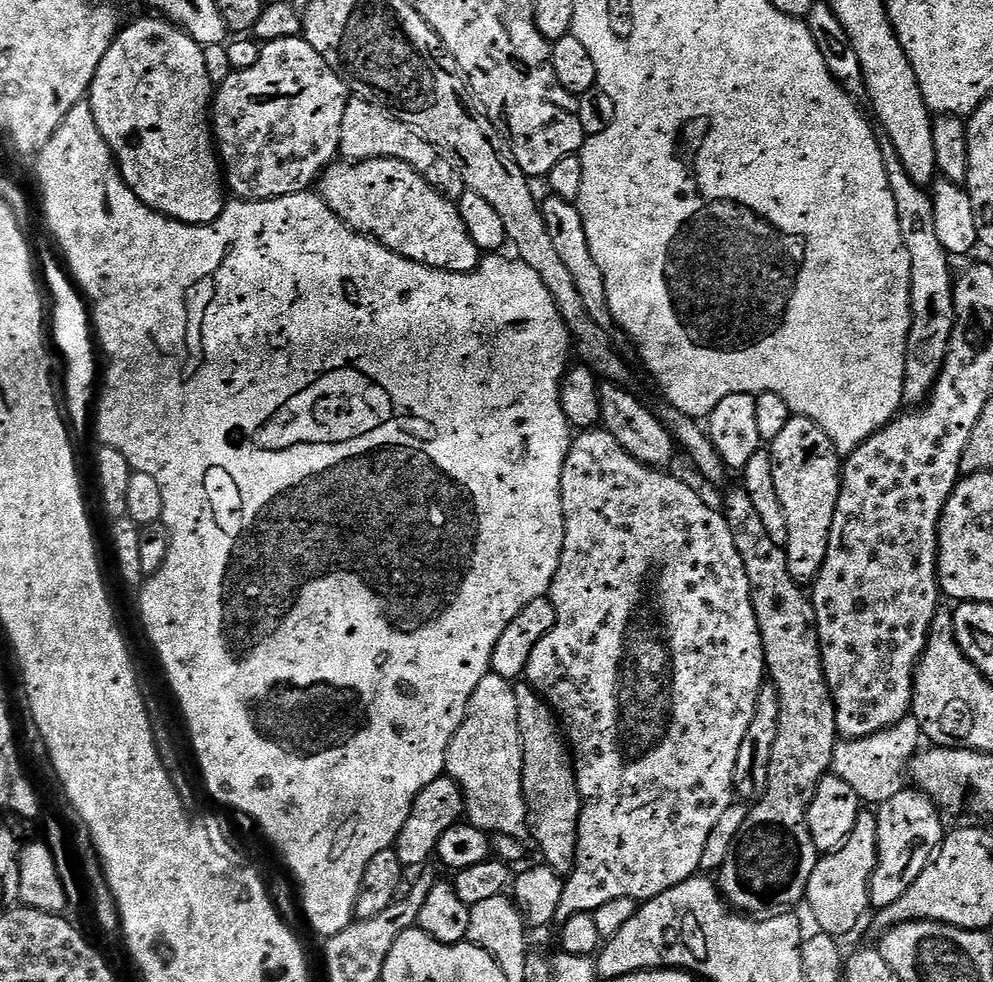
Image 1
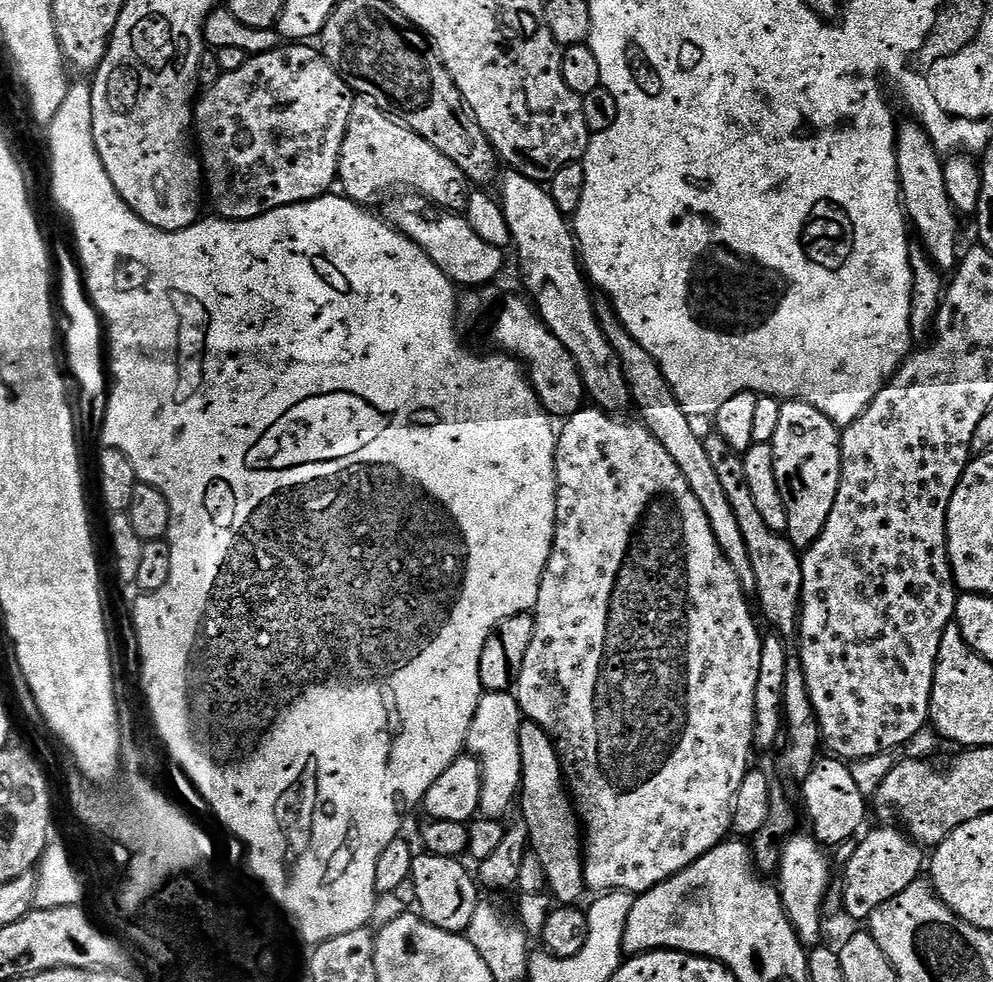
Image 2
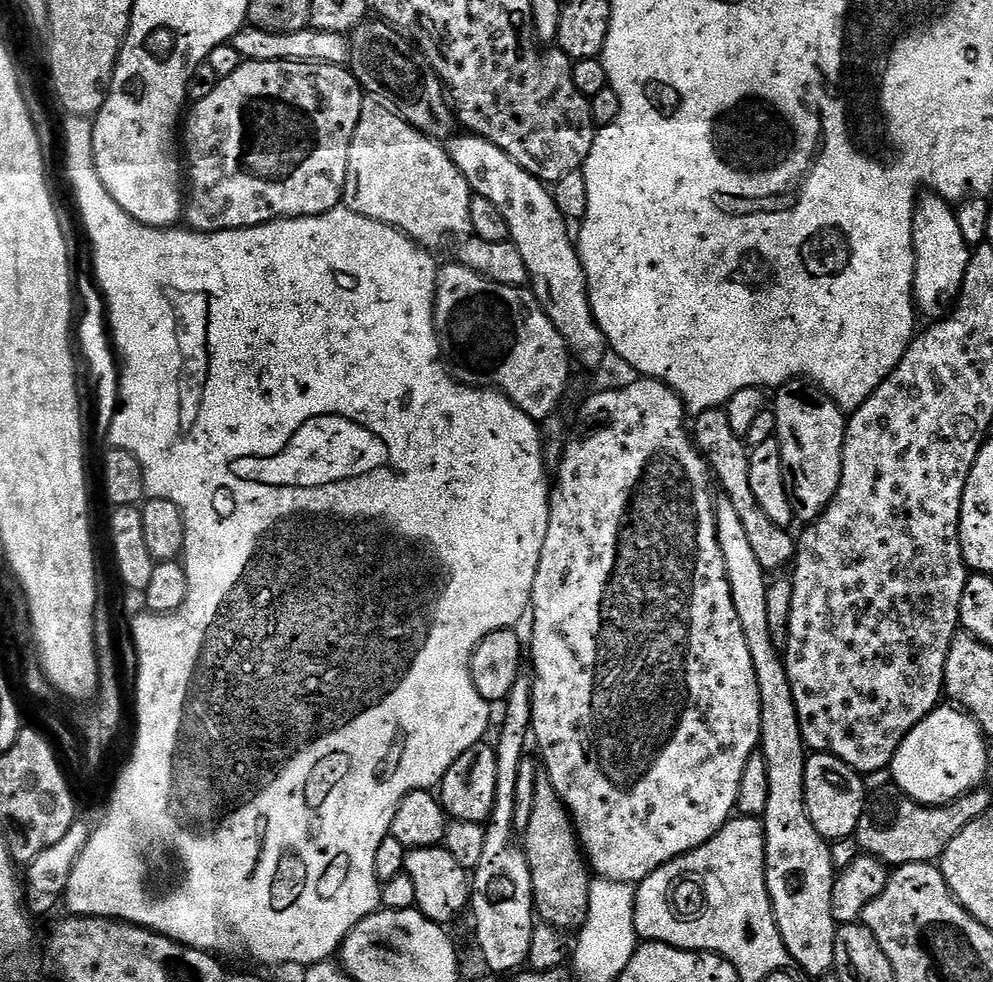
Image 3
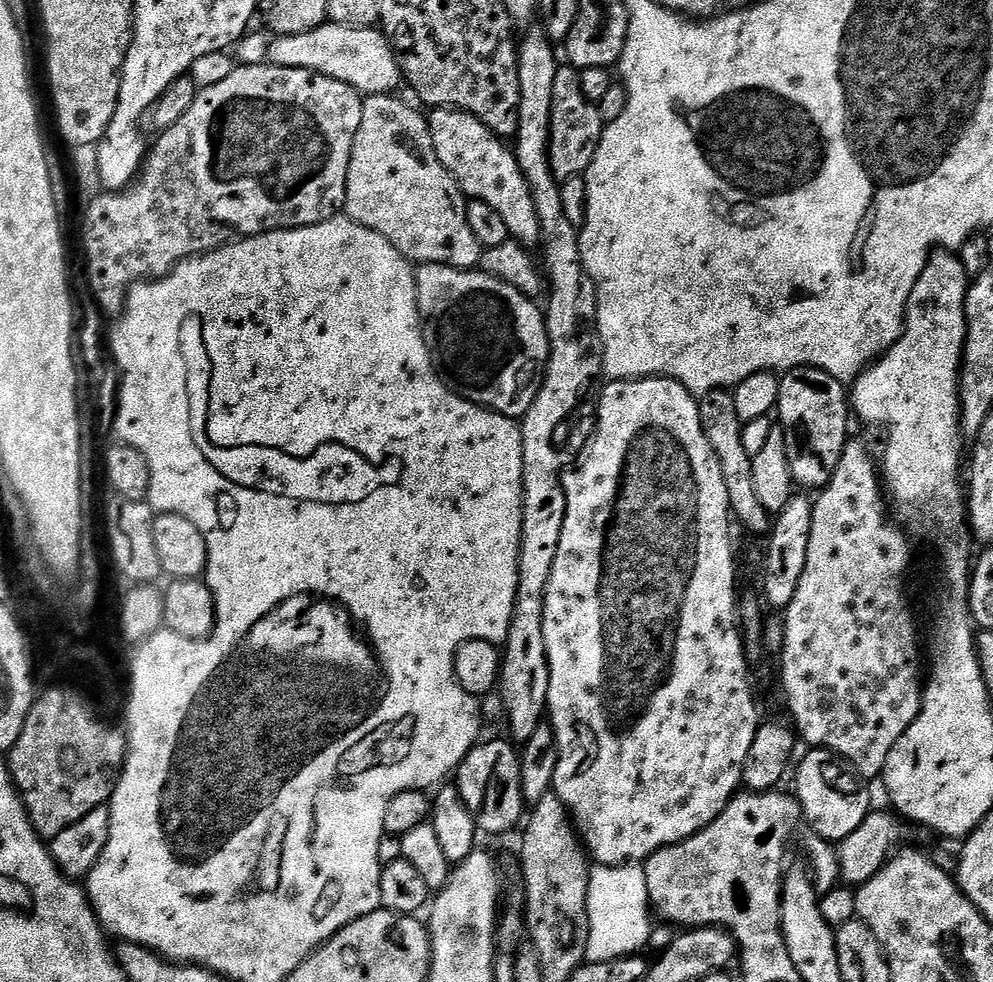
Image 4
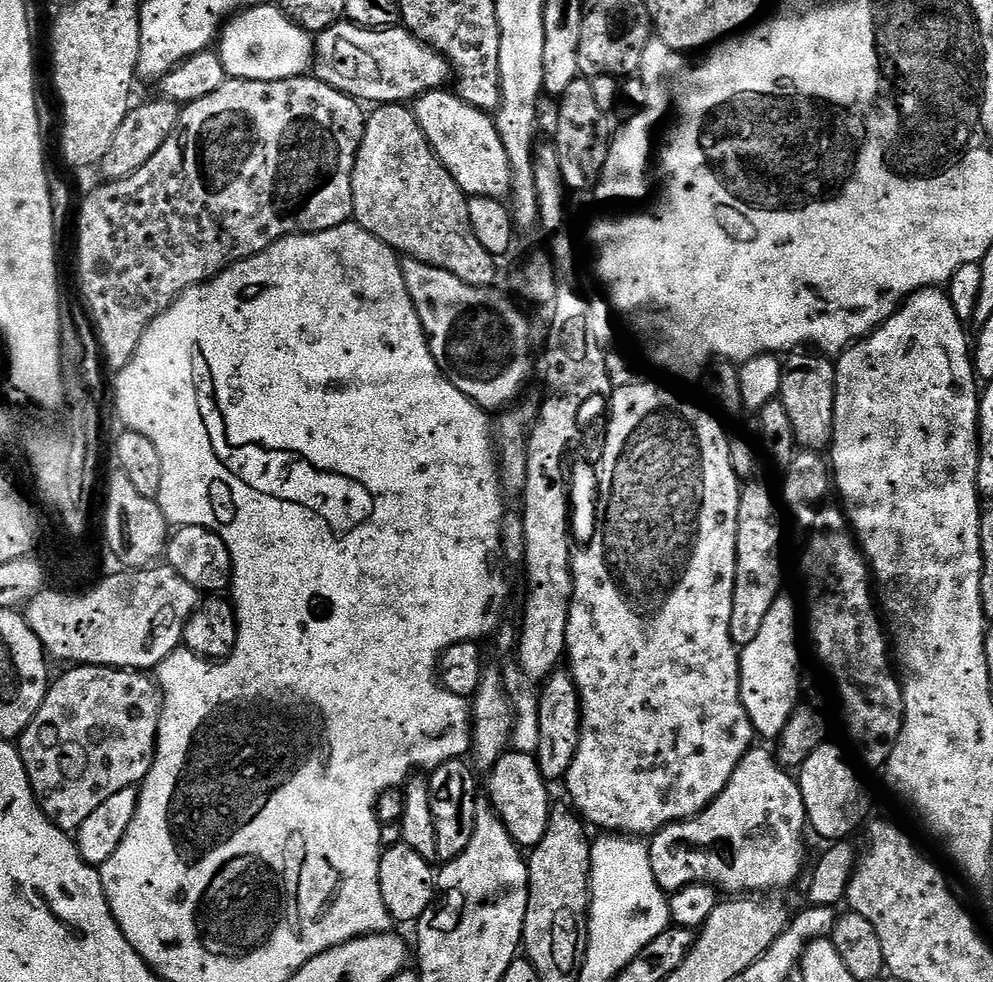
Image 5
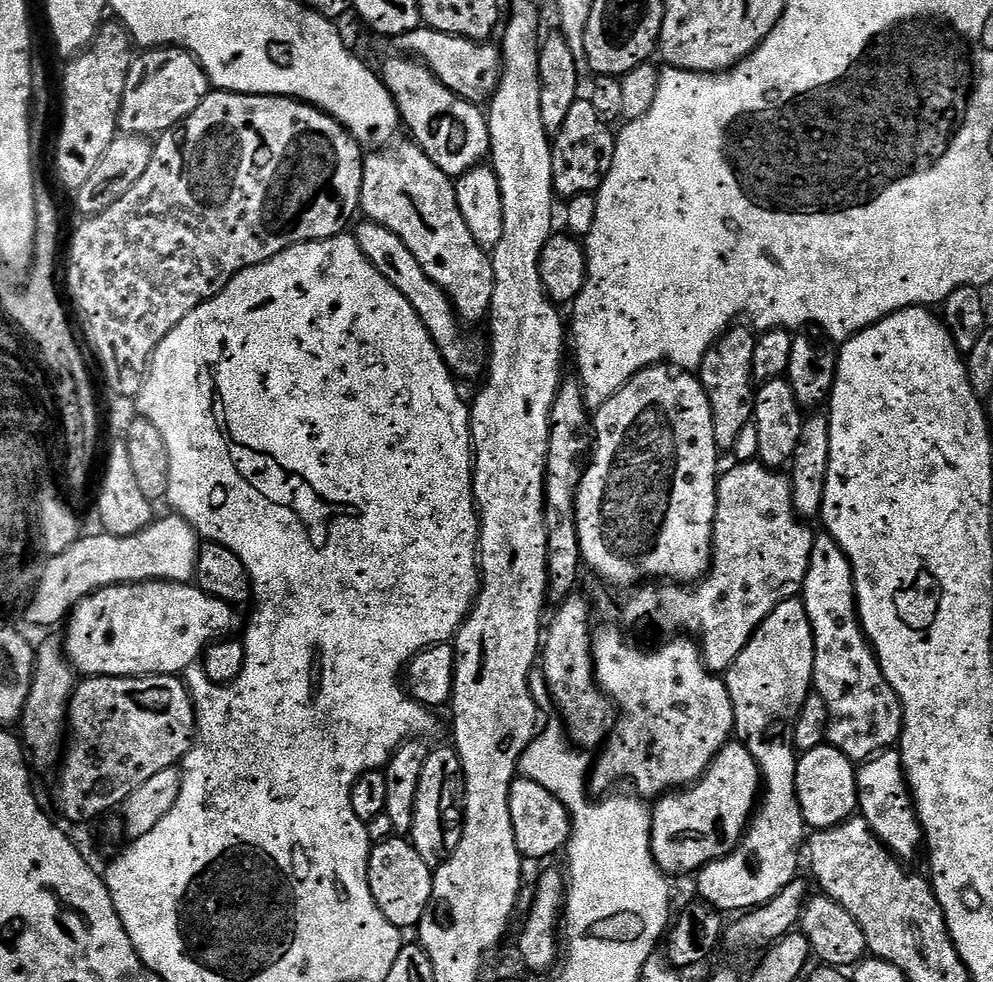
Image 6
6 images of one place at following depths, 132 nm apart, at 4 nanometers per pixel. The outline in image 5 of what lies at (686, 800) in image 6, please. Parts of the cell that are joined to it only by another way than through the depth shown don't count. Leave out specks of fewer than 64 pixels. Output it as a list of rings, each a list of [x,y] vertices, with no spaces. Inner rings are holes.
[[[749,747],[747,754],[742,758],[742,762],[738,762],[730,782],[726,782],[722,794],[714,797],[710,802],[710,806],[706,806],[700,811],[698,816],[692,816],[688,820],[680,820],[676,824],[665,824],[659,832],[651,837],[650,843],[647,845],[648,861],[656,879],[656,885],[663,888],[665,893],[677,892],[691,884],[707,884],[724,894],[768,894],[771,893],[768,892],[771,888],[788,888],[799,878],[800,871],[804,868],[804,828],[806,832],[806,817],[804,814],[804,803],[800,797],[800,790],[797,781],[793,777],[791,780],[788,777],[791,775],[773,760],[769,749],[767,752],[764,748],[756,747]]]

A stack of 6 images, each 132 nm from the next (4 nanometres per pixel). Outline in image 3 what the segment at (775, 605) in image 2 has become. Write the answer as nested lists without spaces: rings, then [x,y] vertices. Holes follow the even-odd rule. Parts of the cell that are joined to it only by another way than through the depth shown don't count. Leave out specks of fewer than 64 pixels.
[[[711,408],[695,413],[693,422],[690,424],[690,435],[696,448],[700,451],[708,463],[711,475],[718,485],[719,491],[734,505],[740,520],[746,529],[746,535],[751,543],[754,554],[758,562],[762,562],[764,571],[769,574],[776,574],[779,568],[787,569],[796,559],[796,541],[795,535],[787,528],[774,526],[770,522],[762,506],[758,506],[758,501],[754,498],[750,487],[750,451],[745,437],[734,434],[734,429],[730,426],[730,418],[724,408]]]

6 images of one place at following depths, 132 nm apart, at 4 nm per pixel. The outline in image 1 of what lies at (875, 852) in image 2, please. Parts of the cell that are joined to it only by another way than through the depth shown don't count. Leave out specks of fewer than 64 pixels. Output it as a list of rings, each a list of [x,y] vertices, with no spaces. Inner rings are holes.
[[[912,786],[894,794],[894,798],[879,805],[874,813],[877,818],[877,862],[868,894],[871,907],[879,910],[898,902],[898,898],[902,898],[902,894],[906,894],[906,890],[918,882],[918,874],[926,870],[932,857],[939,852],[946,827],[941,809],[926,793]]]

